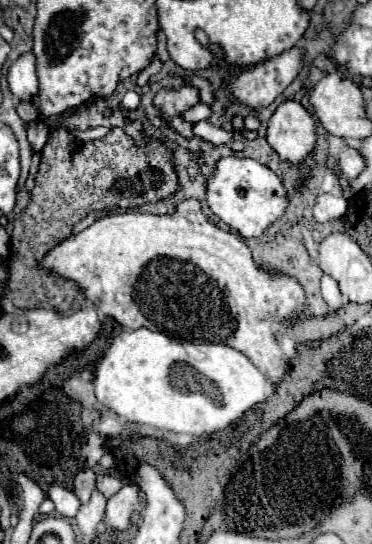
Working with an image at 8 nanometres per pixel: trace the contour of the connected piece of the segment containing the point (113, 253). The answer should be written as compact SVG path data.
M195 198L181 200L175 214L143 214L130 210L107 214L81 234L53 248L41 264L67 280L75 280L87 300L97 304L105 316L115 318L121 326L149 328L189 342L231 346L243 352L275 386L281 382L288 366L277 344L275 324L289 324L305 310L305 290L297 278L257 266L245 240L211 224Z

